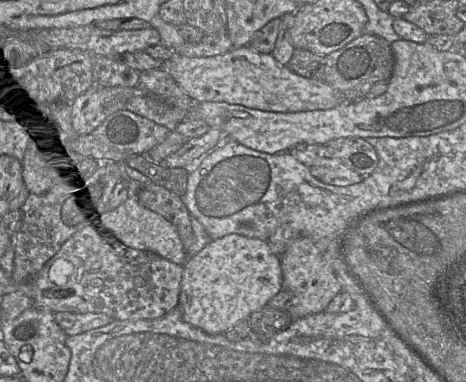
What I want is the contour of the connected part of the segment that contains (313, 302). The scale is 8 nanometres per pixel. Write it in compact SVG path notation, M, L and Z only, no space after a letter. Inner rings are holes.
M299 237L289 244L280 256L280 260L282 289L290 294L288 313L292 321L325 311L332 299L340 292L340 283L315 244L307 237Z

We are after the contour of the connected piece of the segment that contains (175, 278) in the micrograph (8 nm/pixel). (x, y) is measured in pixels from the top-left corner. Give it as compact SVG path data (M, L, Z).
M93 222L72 235L32 278L33 307L52 313L104 313L114 320L160 318L178 306L183 266L130 244Z

